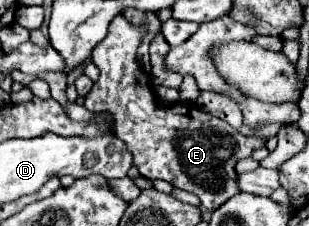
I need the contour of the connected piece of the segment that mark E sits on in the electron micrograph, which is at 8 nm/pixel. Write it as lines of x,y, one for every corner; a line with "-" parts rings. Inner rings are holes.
123,16
111,20
109,34
91,54
101,76
85,96
85,108
111,112
115,116
115,134
131,148
133,164
143,178
165,180
179,190
199,196
207,210
217,210
239,192
235,184
235,162
251,156
253,150
265,146
265,142
239,134
233,126
199,110
195,104
179,102
167,108
157,106
151,78
143,74
135,56
141,44
139,32
141,28
129,24
-
111,46
115,58
111,58

